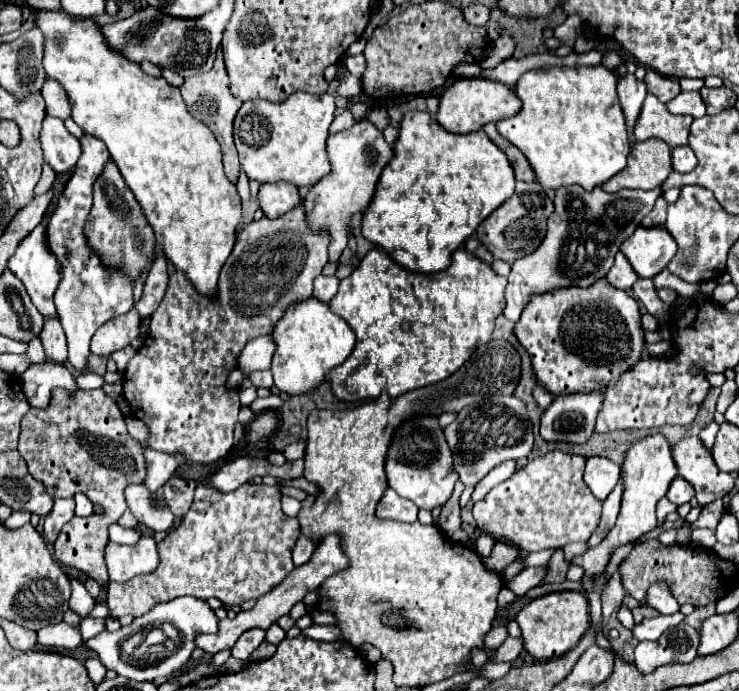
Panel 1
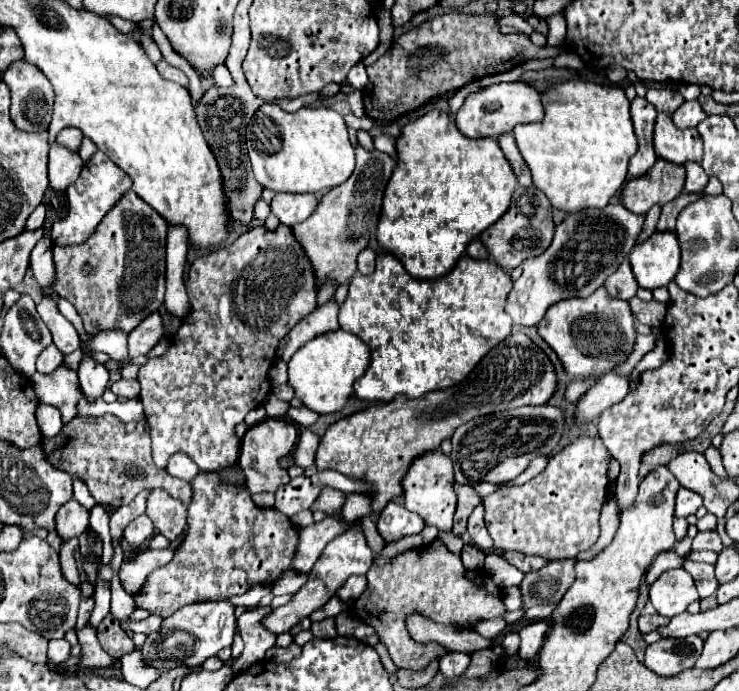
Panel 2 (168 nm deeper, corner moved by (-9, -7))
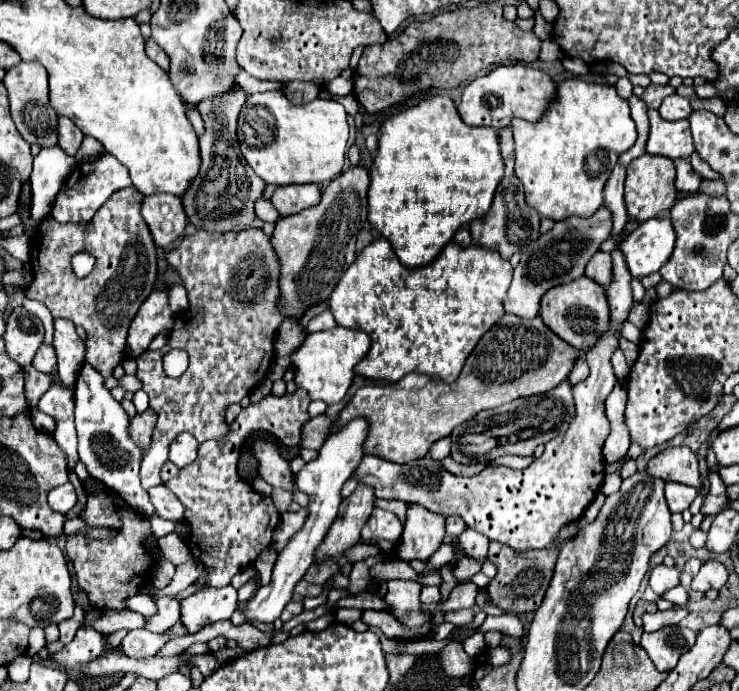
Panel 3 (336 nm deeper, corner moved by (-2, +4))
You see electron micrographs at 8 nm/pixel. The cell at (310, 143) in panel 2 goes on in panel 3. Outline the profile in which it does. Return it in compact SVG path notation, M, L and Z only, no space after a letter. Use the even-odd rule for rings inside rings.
M265 91L249 95L237 125L239 149L251 169L273 185L293 183L329 183L343 171L347 151L347 113L343 105L327 99L313 99L305 105L293 105L283 91Z

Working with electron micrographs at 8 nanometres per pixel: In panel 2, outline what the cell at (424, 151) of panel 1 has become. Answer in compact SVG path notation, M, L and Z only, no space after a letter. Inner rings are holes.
M430 110L428 114L420 116L418 120L408 122L408 124L402 128L402 134L400 134L398 140L396 140L396 152L398 152L398 162L400 162L400 164L396 164L396 168L394 168L394 172L392 172L388 184L386 184L386 190L384 190L384 202L382 202L382 212L380 212L380 222L378 222L378 234L376 234L376 238L378 238L380 246L382 246L386 252L398 256L398 260L404 264L404 268L406 268L406 272L410 272L410 276L420 278L420 280L440 278L440 276L444 276L446 272L450 272L450 268L454 268L454 264L458 262L458 258L464 254L466 246L468 246L480 232L484 232L488 226L492 226L492 224L508 210L512 192L514 192L514 188L516 188L516 184L518 184L518 182L516 182L516 176L514 176L514 172L512 172L508 160L504 158L504 154L502 154L502 150L500 150L500 146L498 146L498 142L496 142L494 138L478 138L478 140L472 140L472 138L462 136L462 132L456 130L456 124L454 124L454 120L450 118L450 114L448 114L446 110Z

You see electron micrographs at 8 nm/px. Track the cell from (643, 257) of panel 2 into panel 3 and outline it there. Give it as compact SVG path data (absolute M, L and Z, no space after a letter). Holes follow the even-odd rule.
M667 217L643 221L621 245L629 273L637 279L659 271L671 257L675 231Z

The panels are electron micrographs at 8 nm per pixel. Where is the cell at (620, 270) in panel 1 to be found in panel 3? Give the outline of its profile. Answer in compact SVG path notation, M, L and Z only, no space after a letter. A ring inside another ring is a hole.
M599 251L591 263L587 263L587 269L585 269L585 275L593 281L597 281L599 285L607 287L611 285L613 281L613 259L611 259L611 253L603 253Z

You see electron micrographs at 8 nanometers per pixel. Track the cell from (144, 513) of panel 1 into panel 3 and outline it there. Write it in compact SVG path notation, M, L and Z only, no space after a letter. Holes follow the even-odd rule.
M165 485L153 487L149 491L149 497L151 497L151 503L155 507L155 513L161 519L169 519L169 521L181 521L183 519L183 505Z

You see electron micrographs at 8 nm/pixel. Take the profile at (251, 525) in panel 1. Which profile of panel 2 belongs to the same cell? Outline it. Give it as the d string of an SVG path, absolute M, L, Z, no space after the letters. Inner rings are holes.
M198 472L190 484L194 488L194 496L188 504L188 528L182 544L178 546L174 560L164 568L154 570L148 576L140 594L134 596L138 608L146 608L162 618L168 618L186 604L226 600L230 596L244 594L248 588L252 588L252 584L276 582L280 574L290 568L298 544L298 530L290 522L290 518L282 516L282 512L278 512L276 508L256 506L248 490L238 486L226 486L216 472Z

